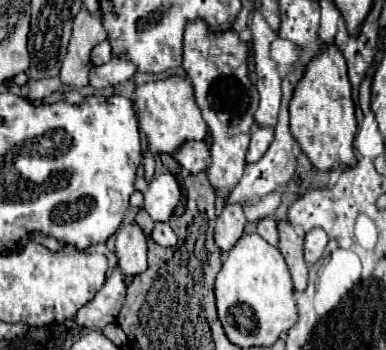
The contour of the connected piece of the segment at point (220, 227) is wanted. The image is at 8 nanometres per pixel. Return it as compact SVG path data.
M225 204L221 216L217 218L217 224L215 224L215 244L219 246L223 256L241 238L245 222L247 220L245 220L241 204Z

